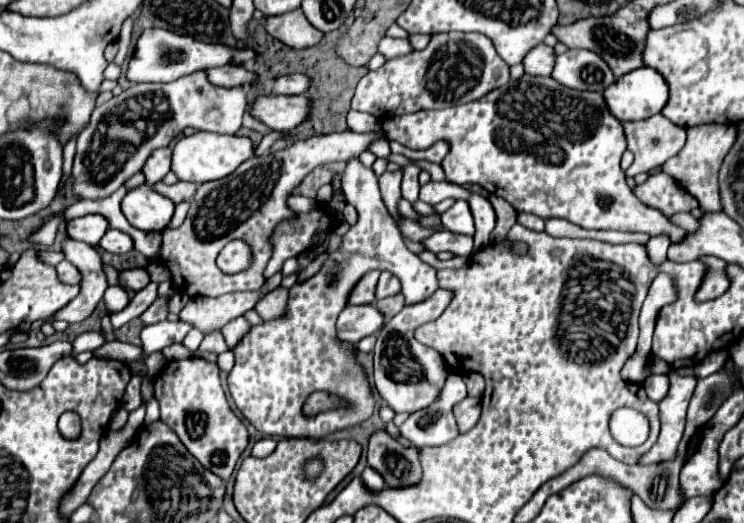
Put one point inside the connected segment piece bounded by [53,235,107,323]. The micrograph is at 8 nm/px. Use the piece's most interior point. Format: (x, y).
(93, 281)

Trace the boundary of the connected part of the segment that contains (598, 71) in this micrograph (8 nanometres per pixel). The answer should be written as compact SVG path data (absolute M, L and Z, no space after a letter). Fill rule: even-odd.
M569 49L567 53L557 55L551 77L565 87L599 93L615 81L607 63L589 49Z

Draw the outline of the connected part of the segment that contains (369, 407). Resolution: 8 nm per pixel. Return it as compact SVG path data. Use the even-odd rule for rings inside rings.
M359 159L347 161L343 171L343 191L347 203L359 213L357 223L343 235L337 251L329 253L319 273L289 289L285 313L277 319L253 325L233 347L235 367L229 373L231 397L243 417L251 421L257 431L268 436L321 439L361 425L373 415L373 389L363 365L357 361L357 349L351 343L341 343L335 331L337 315L347 305L351 287L355 287L367 271L381 269L399 277L405 305L421 303L439 289L435 269L423 263L403 243L397 223L381 199L373 169L363 167ZM313 391L329 391L345 397L348 407L306 419L301 407Z

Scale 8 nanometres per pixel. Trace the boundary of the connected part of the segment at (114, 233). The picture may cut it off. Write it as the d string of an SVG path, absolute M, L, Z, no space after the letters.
M109 229L99 245L109 253L129 253L133 249L133 239L119 229Z

